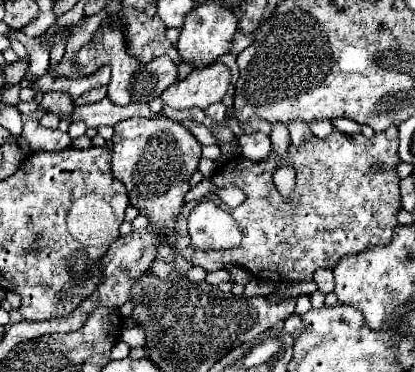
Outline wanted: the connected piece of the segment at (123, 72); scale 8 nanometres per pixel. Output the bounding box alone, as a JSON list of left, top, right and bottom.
[75,23,139,105]

